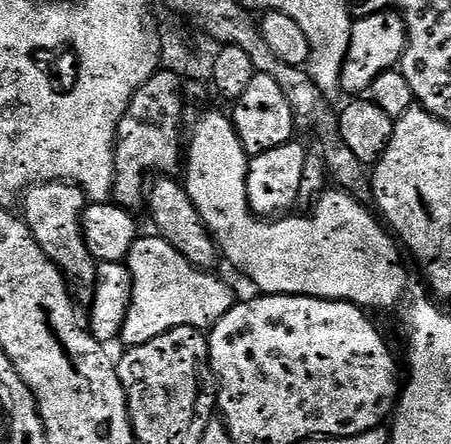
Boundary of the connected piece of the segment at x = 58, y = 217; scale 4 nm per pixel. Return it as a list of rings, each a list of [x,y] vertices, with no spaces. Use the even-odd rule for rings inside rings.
[[[48,181],[42,185],[33,185],[26,189],[23,194],[23,205],[25,201],[25,213],[23,219],[29,225],[31,235],[39,243],[39,247],[43,247],[43,251],[47,254],[58,269],[65,274],[66,278],[77,281],[85,281],[94,276],[95,262],[93,256],[89,254],[89,248],[85,246],[85,242],[81,239],[81,217],[85,213],[87,198],[85,193],[77,185],[71,185],[67,181]]]

